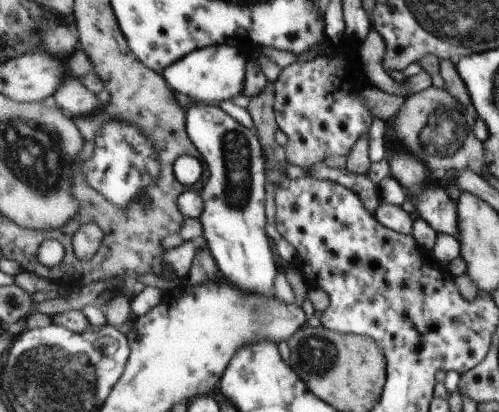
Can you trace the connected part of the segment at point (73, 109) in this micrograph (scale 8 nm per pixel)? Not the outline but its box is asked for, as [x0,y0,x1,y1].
[52,78,104,116]

